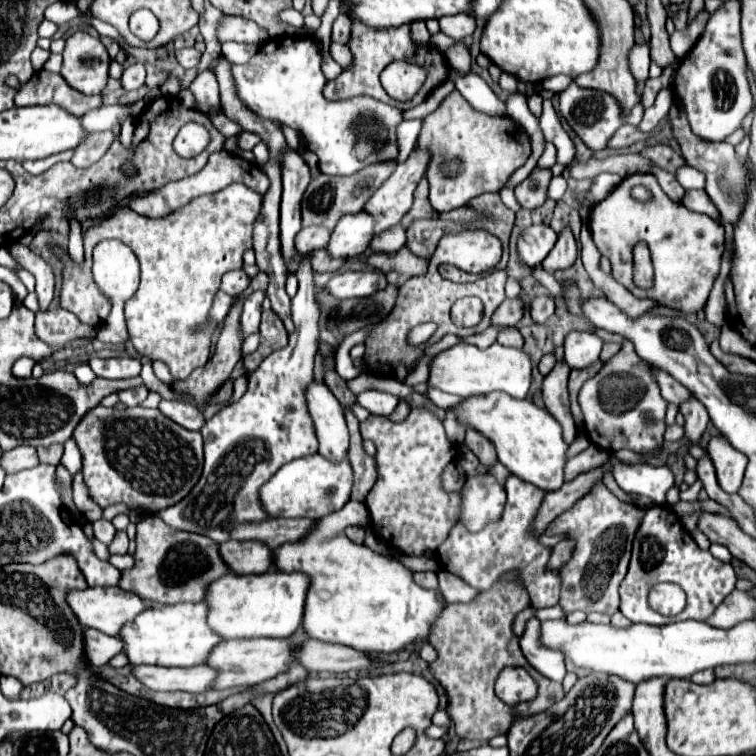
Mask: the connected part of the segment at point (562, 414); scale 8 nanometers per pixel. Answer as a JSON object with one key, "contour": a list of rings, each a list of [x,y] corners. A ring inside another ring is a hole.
{"contour":[[[557,361],[553,371],[543,381],[543,401],[547,411],[561,423],[563,435],[567,443],[573,443],[577,435],[575,421],[569,411],[569,395],[567,395],[567,377],[569,377],[569,365],[563,361]]]}

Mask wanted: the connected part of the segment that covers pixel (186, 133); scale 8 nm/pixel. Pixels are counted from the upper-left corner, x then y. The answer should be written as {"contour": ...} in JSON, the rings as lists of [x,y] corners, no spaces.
{"contour":[[[187,123],[183,127],[183,149],[181,153],[197,155],[209,145],[209,131],[201,123]]]}

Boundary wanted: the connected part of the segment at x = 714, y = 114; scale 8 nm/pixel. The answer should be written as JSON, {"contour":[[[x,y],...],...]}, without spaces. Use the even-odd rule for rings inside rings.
{"contour":[[[725,1],[709,19],[703,37],[679,61],[673,97],[685,109],[691,131],[705,141],[725,141],[749,113],[753,97],[745,77],[745,53],[739,31],[739,3]]]}

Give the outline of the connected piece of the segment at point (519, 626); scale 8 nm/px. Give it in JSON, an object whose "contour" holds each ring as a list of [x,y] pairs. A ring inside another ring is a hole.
{"contour":[[[527,607],[516,616],[513,622],[513,631],[518,638],[522,636],[526,622],[533,617],[533,611],[535,611],[533,607]]]}

